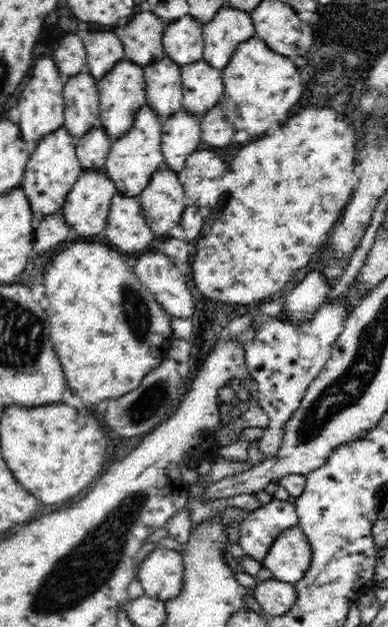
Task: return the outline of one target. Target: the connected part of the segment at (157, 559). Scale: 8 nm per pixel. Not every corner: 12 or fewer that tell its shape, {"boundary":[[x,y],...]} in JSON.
{"boundary":[[156,547],[138,565],[146,596],[166,601],[184,588],[182,555]]}

